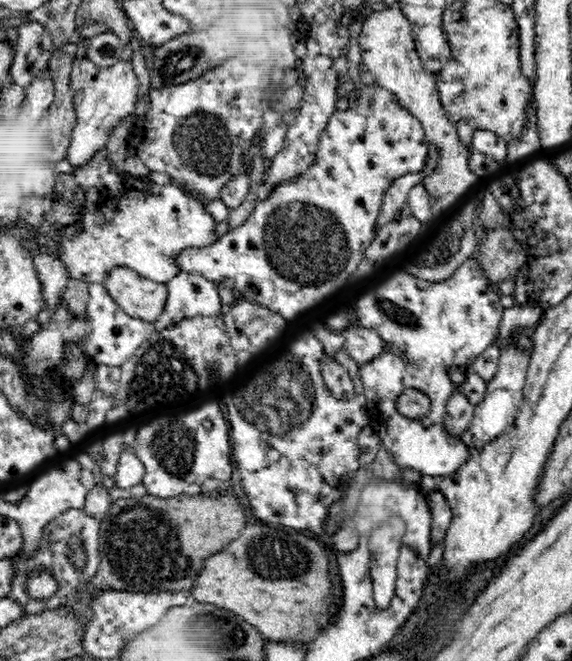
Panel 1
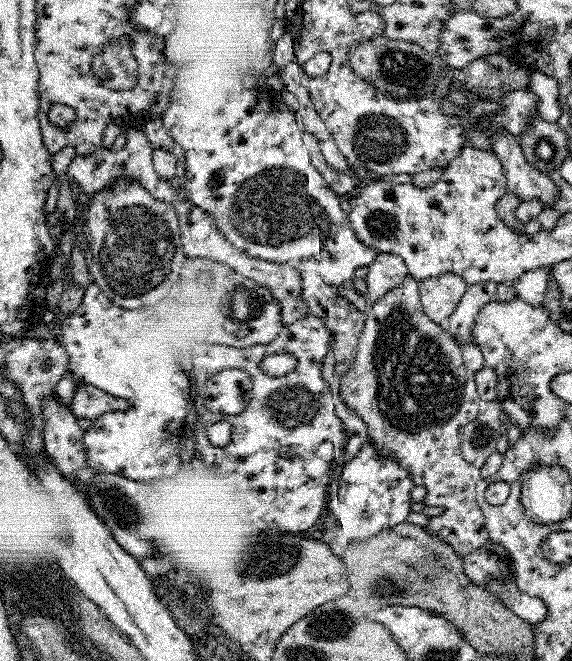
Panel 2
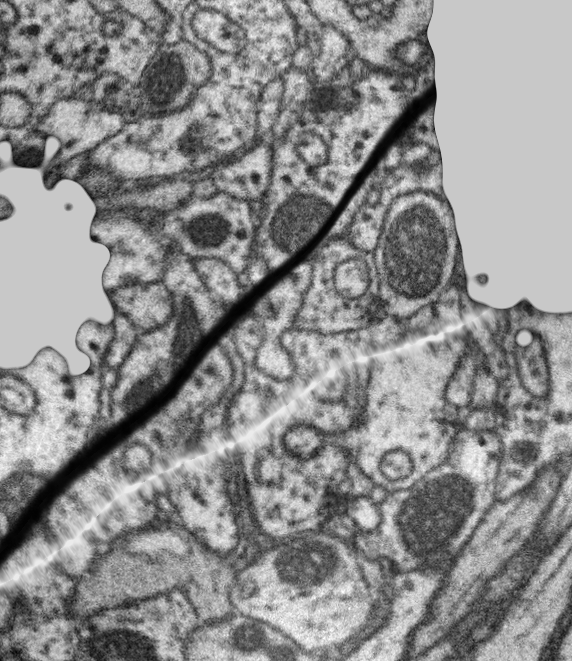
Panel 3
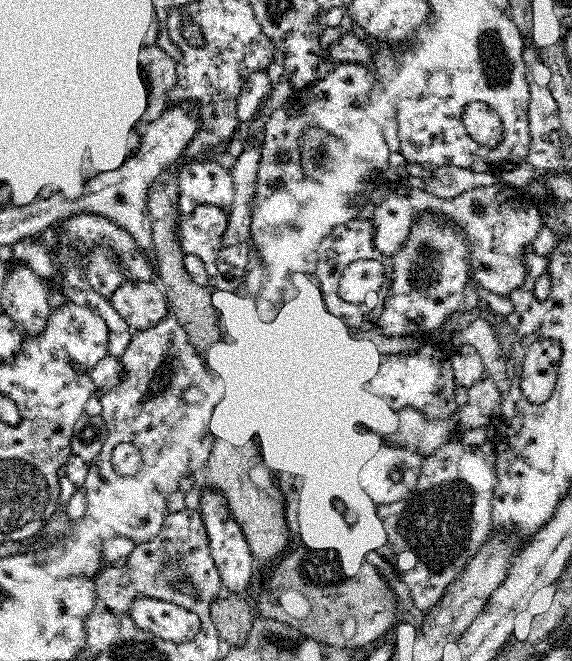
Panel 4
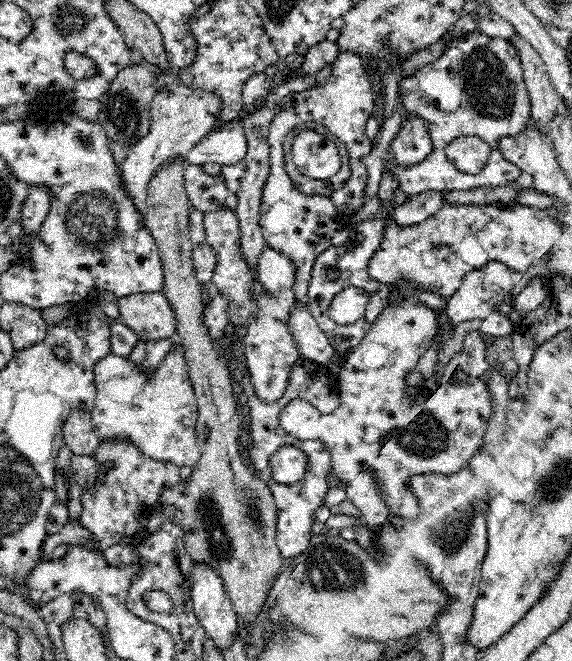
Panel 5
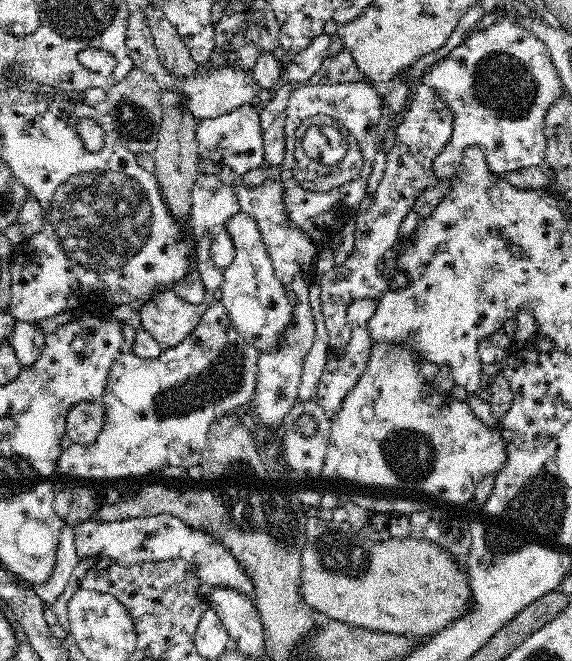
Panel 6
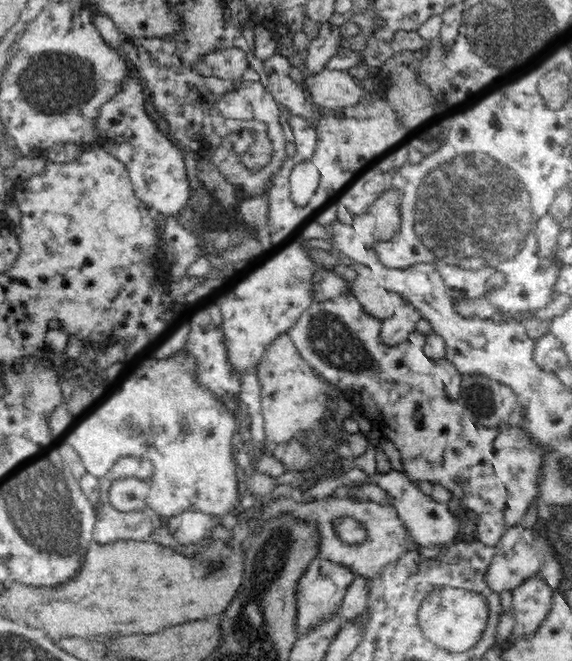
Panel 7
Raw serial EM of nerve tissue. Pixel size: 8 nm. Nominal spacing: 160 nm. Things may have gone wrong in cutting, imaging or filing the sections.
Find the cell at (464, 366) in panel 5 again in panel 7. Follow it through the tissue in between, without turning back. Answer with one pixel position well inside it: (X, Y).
(90, 257)

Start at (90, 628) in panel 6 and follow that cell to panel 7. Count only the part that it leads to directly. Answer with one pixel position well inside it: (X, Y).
(454, 622)

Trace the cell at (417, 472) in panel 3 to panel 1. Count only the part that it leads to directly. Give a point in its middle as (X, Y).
(428, 328)

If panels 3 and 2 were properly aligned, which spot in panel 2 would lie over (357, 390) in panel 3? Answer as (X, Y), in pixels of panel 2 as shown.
(204, 398)

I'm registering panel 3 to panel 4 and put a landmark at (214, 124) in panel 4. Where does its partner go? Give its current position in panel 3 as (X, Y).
(240, 117)

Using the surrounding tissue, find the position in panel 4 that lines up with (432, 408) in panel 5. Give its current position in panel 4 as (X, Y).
(422, 406)

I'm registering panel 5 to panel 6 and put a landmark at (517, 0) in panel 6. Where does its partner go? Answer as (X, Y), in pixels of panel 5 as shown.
(506, 11)

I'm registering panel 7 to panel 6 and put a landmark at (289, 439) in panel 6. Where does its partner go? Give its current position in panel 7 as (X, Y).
(264, 397)

